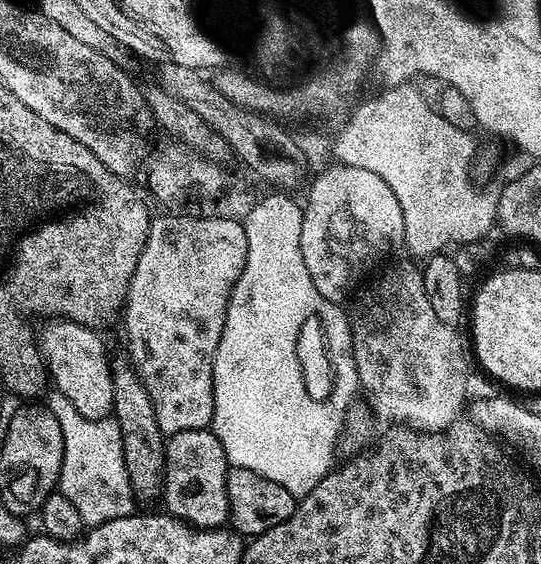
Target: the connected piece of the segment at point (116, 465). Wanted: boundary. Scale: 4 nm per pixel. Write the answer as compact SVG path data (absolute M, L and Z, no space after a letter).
M72 399L62 412L72 435L72 451L68 462L68 478L64 480L63 494L74 505L85 526L107 526L111 522L128 519L134 514L130 499L130 471L128 447L119 432L99 429L88 418L88 412L79 400Z

